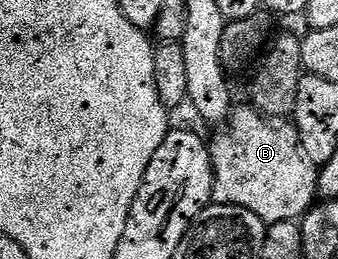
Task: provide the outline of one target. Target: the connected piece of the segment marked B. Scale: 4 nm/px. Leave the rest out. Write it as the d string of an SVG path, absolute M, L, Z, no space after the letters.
M251 105L240 111L240 147L215 147L212 153L212 198L221 207L250 209L254 217L266 225L278 221L299 220L317 202L317 164L311 163L300 147L300 138L295 126L288 121L273 121Z

